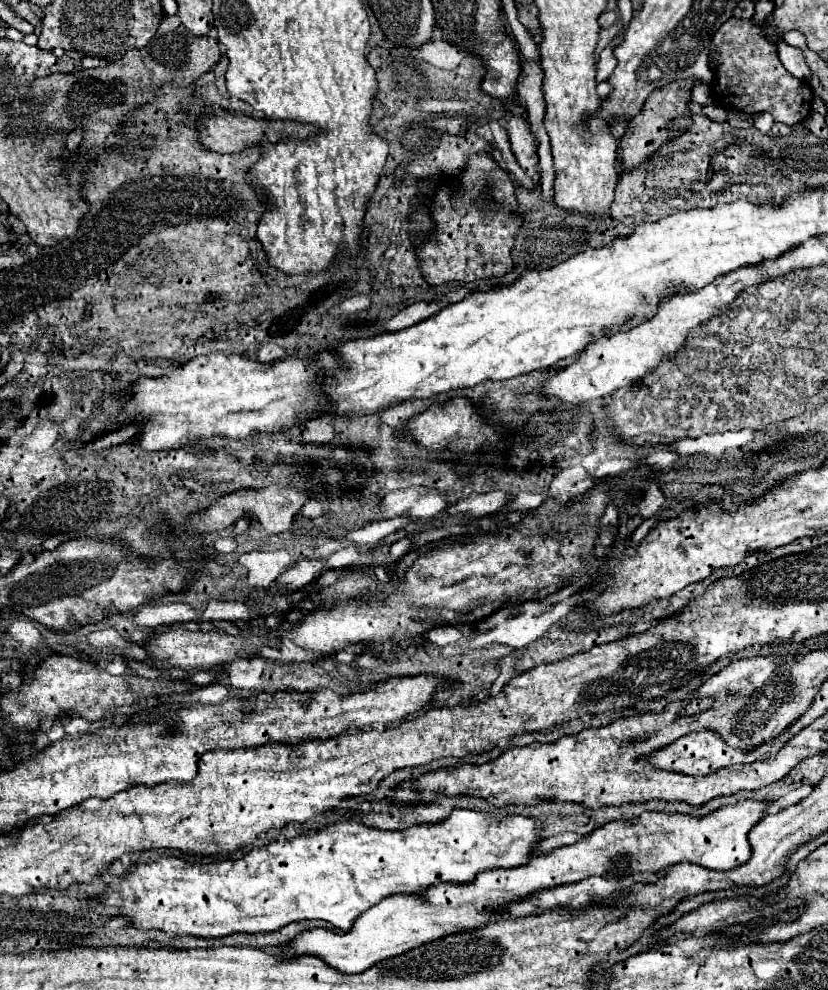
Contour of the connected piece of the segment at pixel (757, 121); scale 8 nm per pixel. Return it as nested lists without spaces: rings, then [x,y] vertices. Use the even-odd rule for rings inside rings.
[[[764,112],[757,114],[754,118],[754,126],[762,133],[768,133],[770,131],[774,119],[770,113]]]

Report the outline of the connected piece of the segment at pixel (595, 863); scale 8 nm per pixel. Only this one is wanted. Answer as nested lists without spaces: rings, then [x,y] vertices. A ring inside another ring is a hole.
[[[740,800],[734,806],[722,806],[706,816],[694,818],[678,812],[644,812],[634,820],[608,822],[606,826],[584,836],[576,844],[556,848],[550,854],[540,854],[518,868],[496,868],[480,872],[468,884],[434,884],[424,894],[396,894],[388,896],[378,906],[366,910],[348,932],[336,932],[326,928],[312,928],[276,948],[276,956],[290,960],[296,956],[318,956],[342,974],[360,974],[372,964],[402,954],[420,944],[432,942],[446,934],[462,930],[474,930],[494,920],[494,910],[500,904],[520,900],[532,892],[552,888],[558,884],[580,882],[588,876],[604,876],[614,870],[618,856],[630,858],[630,872],[658,872],[660,868],[674,866],[678,862],[698,864],[710,870],[732,870],[744,864],[752,850],[748,832],[766,814],[770,800]]]

